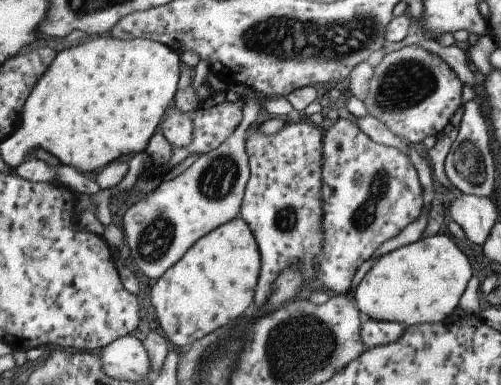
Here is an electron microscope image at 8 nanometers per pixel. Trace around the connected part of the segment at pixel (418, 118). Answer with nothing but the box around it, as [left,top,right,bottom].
[362,44,462,148]

